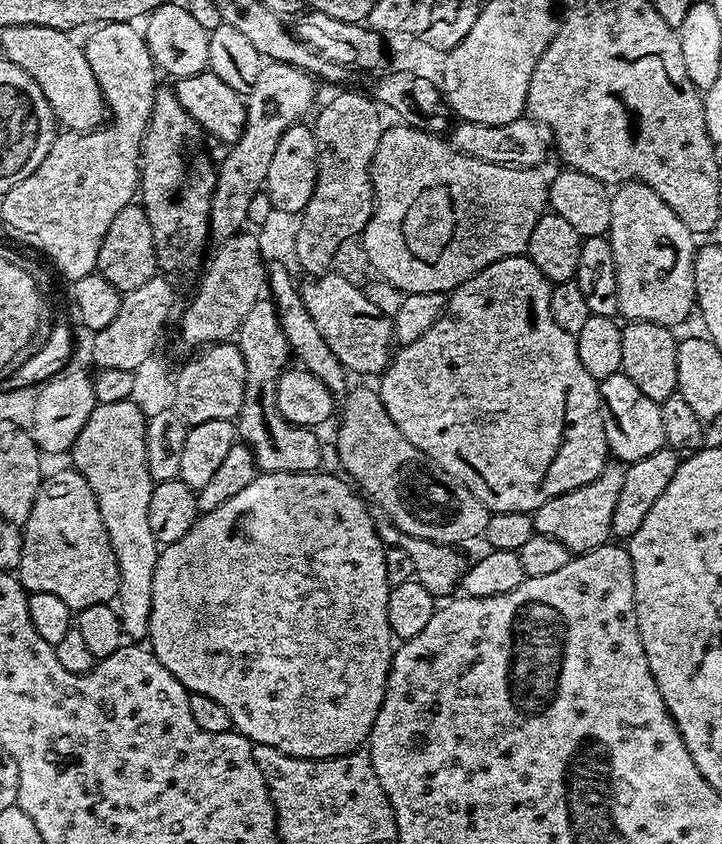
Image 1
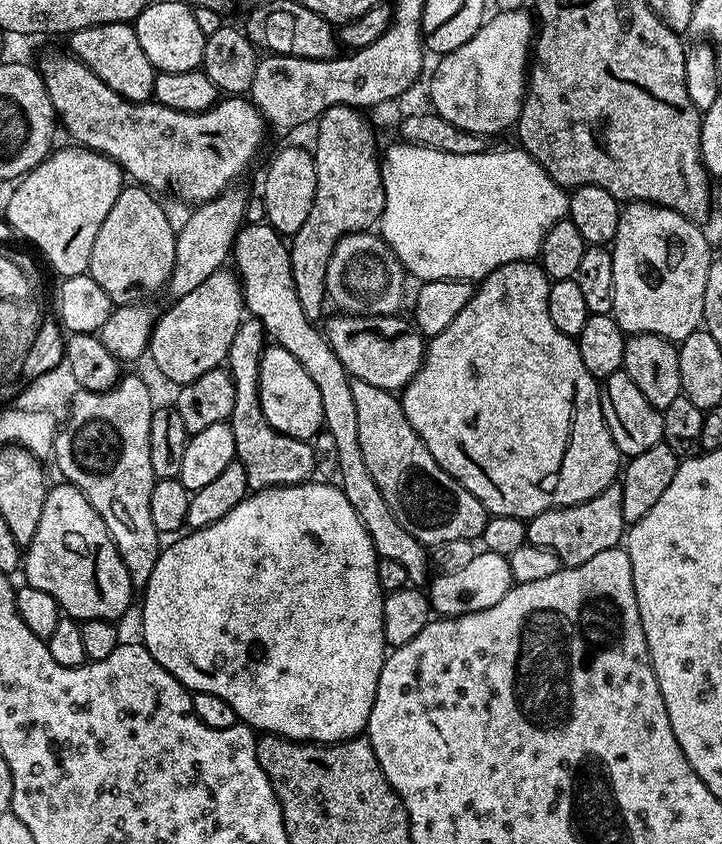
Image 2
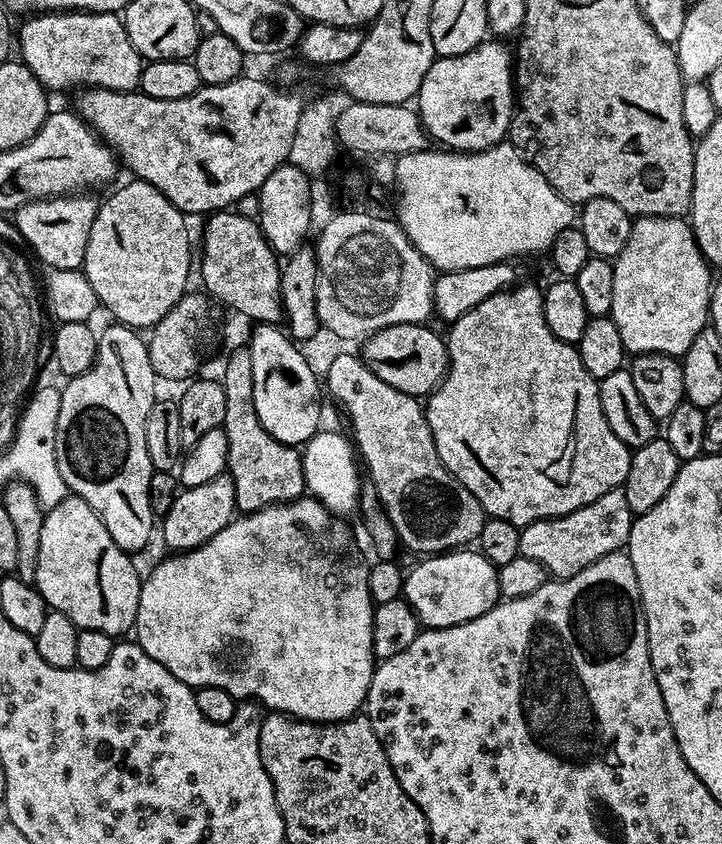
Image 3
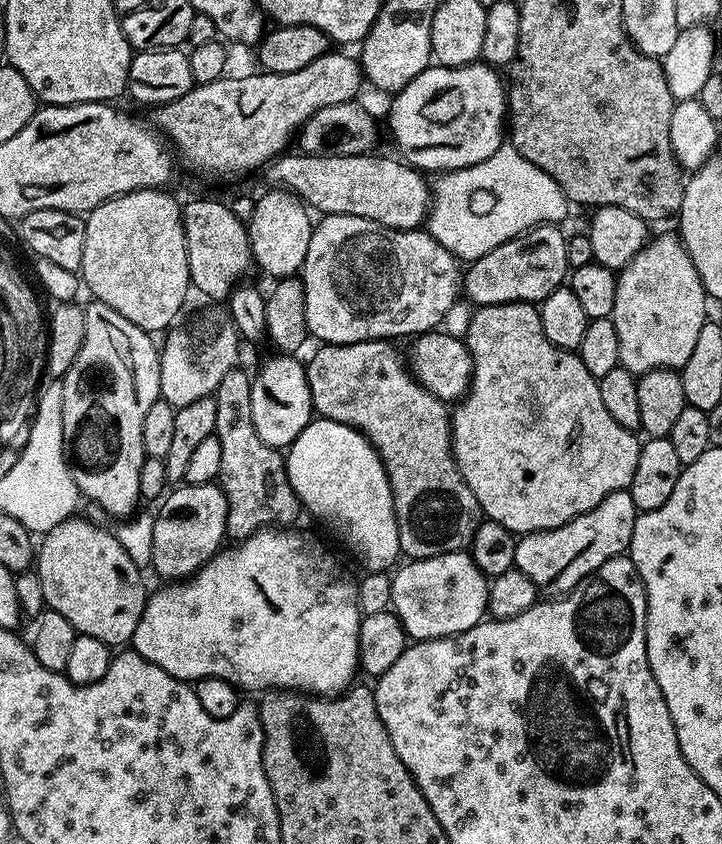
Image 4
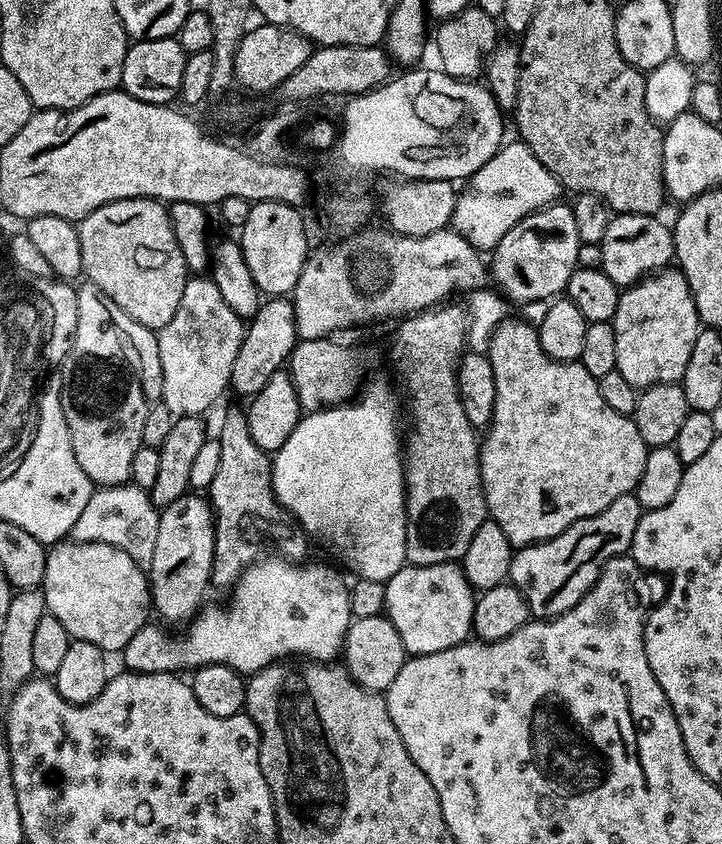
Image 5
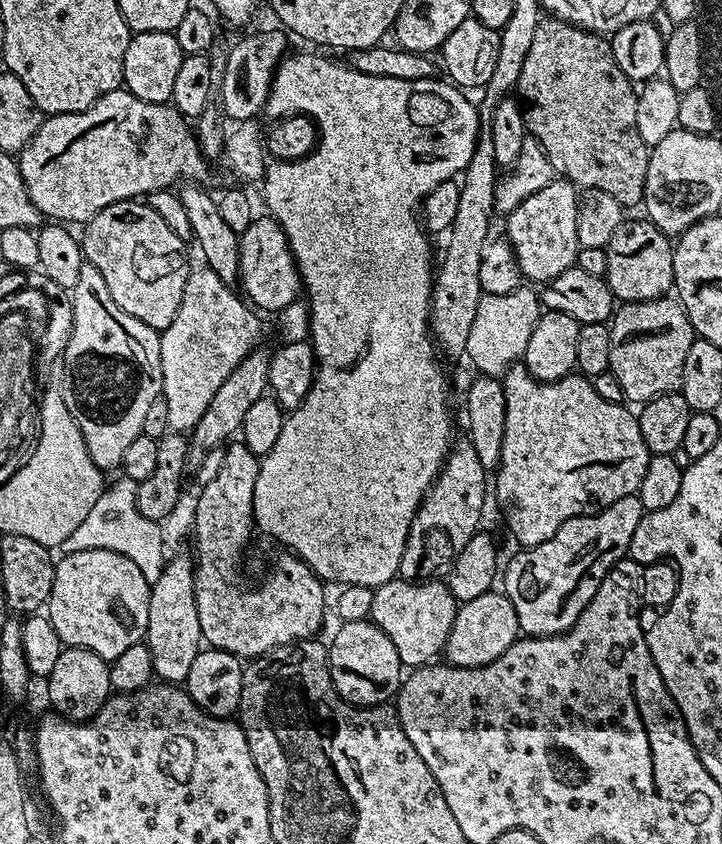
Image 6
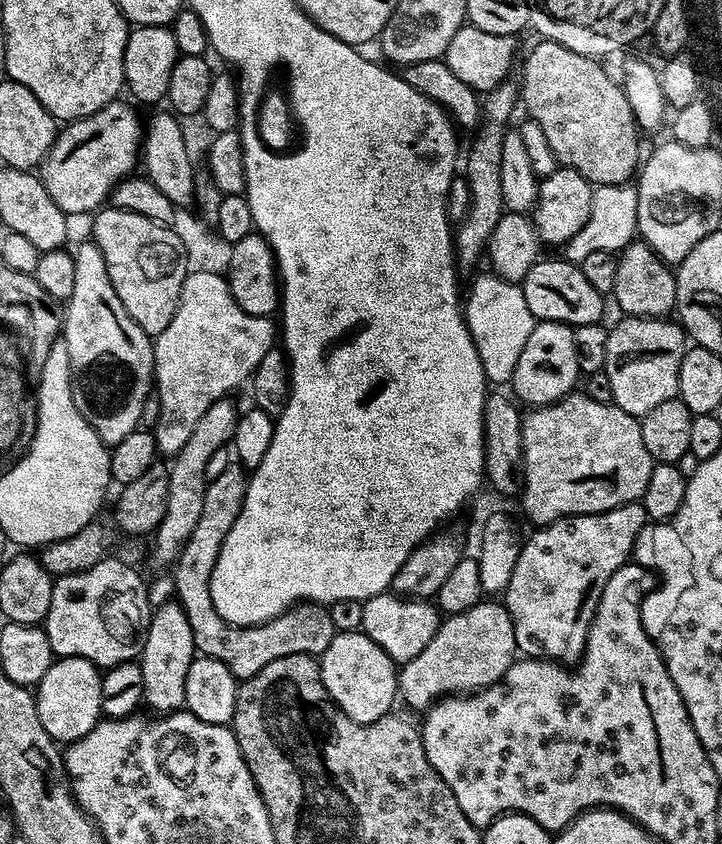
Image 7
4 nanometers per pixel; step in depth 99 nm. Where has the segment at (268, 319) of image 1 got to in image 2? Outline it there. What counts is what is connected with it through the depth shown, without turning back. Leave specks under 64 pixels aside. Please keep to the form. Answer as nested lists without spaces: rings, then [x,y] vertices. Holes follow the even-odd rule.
[[[244,318],[234,340],[230,343],[230,350],[226,359],[226,371],[232,376],[234,382],[234,410],[230,417],[230,423],[234,430],[234,446],[236,447],[236,459],[246,470],[246,482],[252,492],[261,492],[263,488],[281,488],[287,484],[303,484],[313,479],[312,471],[316,468],[316,452],[309,441],[296,440],[294,437],[280,433],[263,416],[259,398],[258,374],[260,373],[260,355],[266,347],[266,333],[264,327],[258,321]]]

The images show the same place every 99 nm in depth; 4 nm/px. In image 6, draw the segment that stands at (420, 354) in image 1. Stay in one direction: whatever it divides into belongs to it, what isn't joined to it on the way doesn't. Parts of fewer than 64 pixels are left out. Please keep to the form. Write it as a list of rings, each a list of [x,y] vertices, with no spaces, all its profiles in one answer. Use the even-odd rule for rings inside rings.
[[[517,362],[504,373],[502,377],[504,385],[504,393],[506,394],[506,434],[502,438],[502,458],[500,459],[499,468],[494,472],[494,500],[500,503],[500,508],[504,511],[504,520],[508,523],[508,528],[512,531],[514,539],[520,543],[521,549],[533,548],[542,542],[546,542],[546,538],[550,538],[558,530],[558,526],[562,526],[562,522],[566,522],[575,516],[591,516],[594,512],[601,512],[603,508],[609,508],[614,502],[618,502],[618,498],[626,498],[627,496],[635,496],[639,493],[642,486],[642,478],[646,474],[646,466],[648,465],[648,457],[650,455],[646,442],[642,442],[642,430],[640,429],[639,419],[635,415],[632,416],[624,409],[623,403],[614,401],[606,401],[598,394],[593,381],[589,377],[579,374],[564,376],[560,380],[542,381],[536,380],[523,363]]]

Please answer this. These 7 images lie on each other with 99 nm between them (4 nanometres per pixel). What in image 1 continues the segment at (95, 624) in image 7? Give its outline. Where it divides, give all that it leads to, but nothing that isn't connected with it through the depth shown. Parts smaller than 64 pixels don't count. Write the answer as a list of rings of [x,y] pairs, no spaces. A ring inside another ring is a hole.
[[[65,466],[61,472],[52,472],[49,476],[47,473],[41,479],[30,518],[22,525],[22,531],[24,541],[18,579],[29,593],[55,594],[73,610],[107,604],[110,598],[115,597],[120,578],[116,555],[106,534],[106,526],[102,524],[102,514],[98,510],[94,490],[90,490],[90,482],[86,482],[86,478],[82,478],[82,474],[75,468]]]

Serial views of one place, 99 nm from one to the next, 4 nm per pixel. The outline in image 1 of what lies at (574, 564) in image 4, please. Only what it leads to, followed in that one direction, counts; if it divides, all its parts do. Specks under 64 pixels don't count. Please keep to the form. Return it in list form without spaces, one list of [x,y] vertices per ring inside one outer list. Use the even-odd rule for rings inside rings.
[[[609,462],[604,465],[602,474],[578,490],[558,494],[531,513],[532,526],[537,536],[554,538],[562,542],[566,550],[573,554],[593,552],[598,546],[609,543],[614,522],[614,506],[618,506],[618,497],[622,494],[622,482],[626,478],[626,467],[620,462]]]

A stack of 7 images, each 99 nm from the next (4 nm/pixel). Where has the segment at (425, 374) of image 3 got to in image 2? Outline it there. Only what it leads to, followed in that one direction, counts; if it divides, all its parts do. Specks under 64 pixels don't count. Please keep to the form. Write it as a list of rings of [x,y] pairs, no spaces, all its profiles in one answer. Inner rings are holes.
[[[329,315],[326,339],[337,360],[348,372],[352,380],[370,382],[378,390],[399,393],[412,381],[412,376],[420,368],[426,351],[425,337],[420,335],[415,323],[403,320],[403,315],[390,316],[349,316]]]

